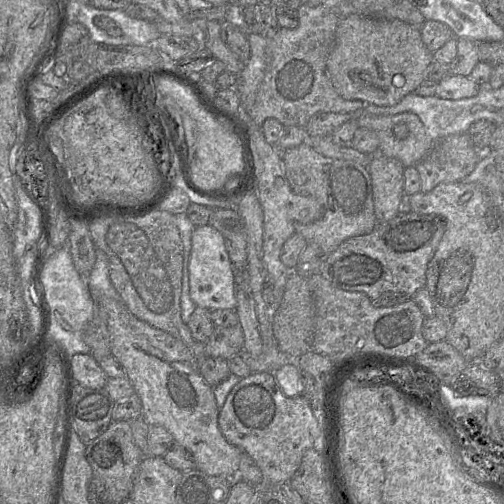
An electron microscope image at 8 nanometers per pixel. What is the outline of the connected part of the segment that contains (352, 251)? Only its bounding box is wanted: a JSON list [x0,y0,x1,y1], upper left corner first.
[319,211,446,306]

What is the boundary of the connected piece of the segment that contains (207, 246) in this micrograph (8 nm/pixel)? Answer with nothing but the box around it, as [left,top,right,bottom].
[189,225,236,310]

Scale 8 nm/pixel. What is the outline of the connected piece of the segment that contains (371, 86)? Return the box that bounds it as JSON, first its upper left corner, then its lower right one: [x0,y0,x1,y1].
[326,14,433,106]

